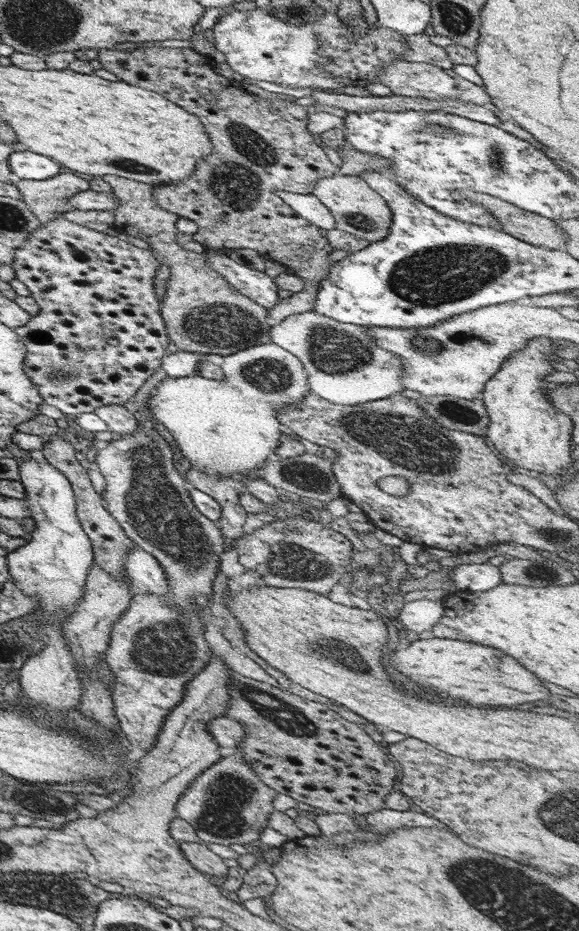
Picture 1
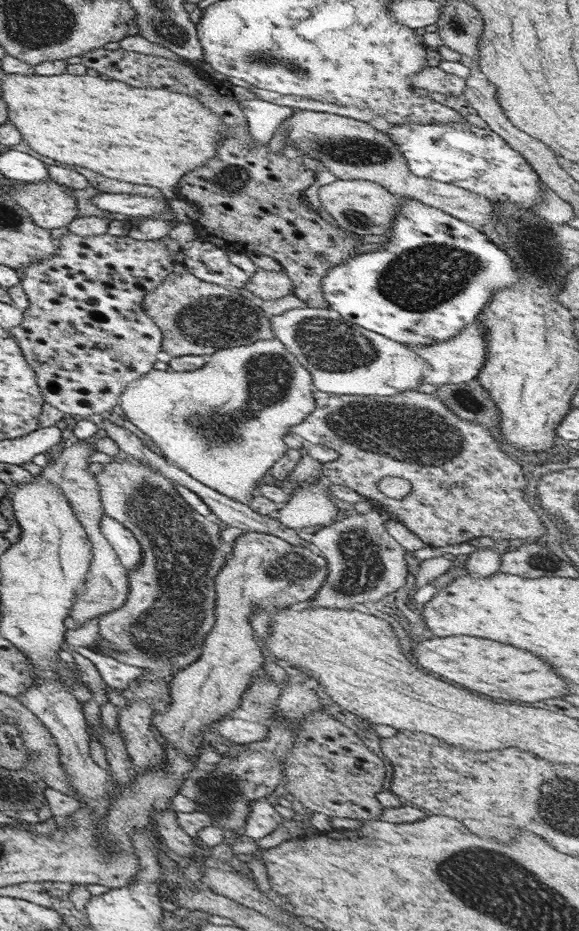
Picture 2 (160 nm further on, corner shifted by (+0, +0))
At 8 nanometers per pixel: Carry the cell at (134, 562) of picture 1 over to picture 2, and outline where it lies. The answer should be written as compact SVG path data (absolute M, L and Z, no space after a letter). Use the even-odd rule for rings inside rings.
M103 514L99 520L99 533L107 540L117 555L119 564L125 568L127 573L139 568L139 564L143 562L141 561L143 551L129 530Z

